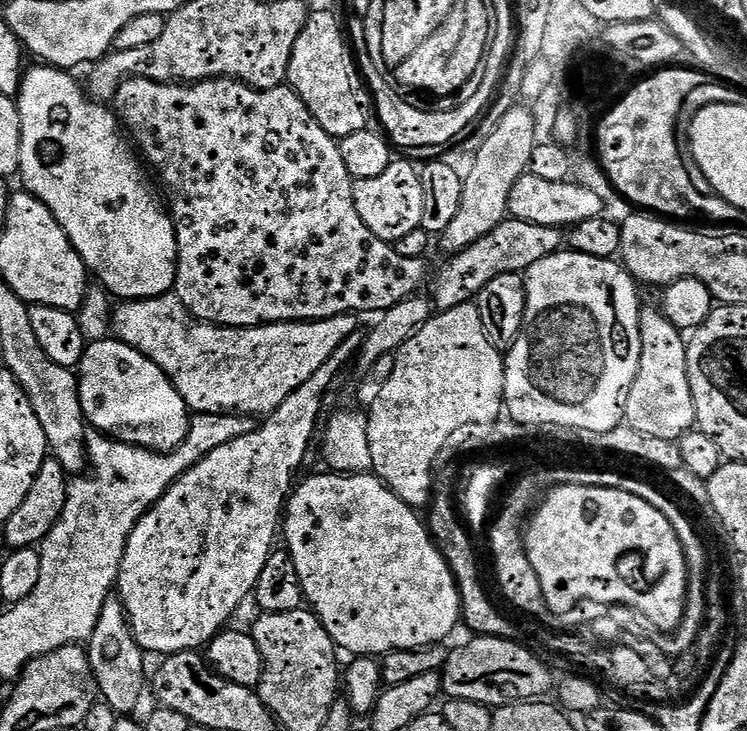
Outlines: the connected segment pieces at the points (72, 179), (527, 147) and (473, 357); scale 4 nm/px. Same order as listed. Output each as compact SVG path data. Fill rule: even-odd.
M43 62L35 65L37 68L29 67L21 75L20 91L15 97L18 118L20 119L20 133L22 134L22 146L20 147L20 166L18 169L18 180L21 180L23 191L36 196L58 218L58 226L70 238L74 250L82 258L82 262L88 267L89 273L96 276L101 285L113 297L124 302L134 300L149 300L155 296L167 296L173 291L176 283L176 228L172 224L171 215L166 211L165 205L156 201L156 196L152 193L152 188L148 185L148 176L144 173L145 165L141 157L134 151L129 137L122 131L122 125L113 109L107 103L93 100L87 91L75 80L71 71L62 68L53 68Z
M531 107L508 108L500 116L500 121L492 128L492 133L480 144L476 157L472 160L472 169L463 173L464 185L462 186L462 202L458 206L458 214L446 226L444 232L439 233L440 248L444 254L455 254L474 246L478 238L486 238L490 230L494 230L504 220L509 219L508 207L510 206L510 193L518 178L522 178L530 166L530 154L534 154L534 146L538 143L536 136L536 120L532 117Z
M474 302L437 311L417 330L414 338L394 353L392 369L381 383L381 394L366 415L372 472L402 503L409 504L413 510L427 509L434 487L432 467L437 467L439 452L446 446L448 436L467 424L495 424L501 419L504 361L501 349L490 342L482 326L482 314L478 314Z

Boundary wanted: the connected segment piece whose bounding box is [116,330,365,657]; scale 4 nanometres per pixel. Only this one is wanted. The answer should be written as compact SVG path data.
M360 330L350 334L350 338L346 338L346 342L342 342L342 346L338 346L338 350L334 350L332 357L324 363L322 370L318 370L318 374L314 374L314 378L310 378L310 382L298 386L298 390L294 390L294 394L290 394L290 398L286 398L286 402L282 402L282 406L278 406L278 410L274 410L272 415L267 417L250 434L246 434L234 442L226 442L226 446L218 446L218 450L214 450L206 458L202 458L202 462L198 462L193 468L189 468L184 475L180 476L168 487L164 497L134 526L134 530L126 542L126 550L122 554L122 566L116 579L116 588L128 615L134 638L138 642L138 646L144 649L145 653L160 652L159 655L165 657L172 656L175 652L191 652L203 649L218 633L225 631L227 624L224 623L239 610L240 603L247 596L249 599L255 593L258 574L262 574L262 566L266 566L270 554L277 547L278 533L282 528L284 510L289 495L298 480L296 471L303 466L304 455L308 452L308 446L310 447L313 443L312 435L315 432L315 422L317 421L318 410L322 407L322 400L330 392L331 384L335 382L336 375L340 372L340 367L348 359L349 363L359 353L360 347L364 344L364 337L365 333Z

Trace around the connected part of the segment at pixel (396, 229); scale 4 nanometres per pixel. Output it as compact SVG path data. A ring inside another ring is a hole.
M393 159L390 166L382 174L374 178L355 181L352 185L354 206L358 210L358 218L366 222L366 226L378 238L395 245L411 231L421 228L422 222L422 182L417 165L408 160Z

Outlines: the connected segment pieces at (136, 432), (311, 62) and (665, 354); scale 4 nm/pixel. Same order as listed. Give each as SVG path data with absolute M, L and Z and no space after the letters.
M115 338L93 339L84 349L78 377L84 418L105 436L152 452L167 453L175 451L188 437L190 409L182 394L174 390L161 368L129 344Z
M313 11L302 34L298 34L298 42L294 42L294 54L290 58L286 81L287 87L293 88L298 98L306 102L306 110L314 114L318 126L322 126L326 134L337 138L363 132L369 127L368 108L360 97L360 84L356 81L357 69L353 57L352 60L348 57L348 52L350 44L345 29L342 24L340 28L335 14Z
M641 311L640 337L642 350L638 362L638 374L634 378L634 386L630 386L630 394L624 407L625 421L641 434L650 434L653 438L666 438L678 442L687 432L697 427L694 398L690 394L690 378L688 377L688 345L681 332L659 311Z

